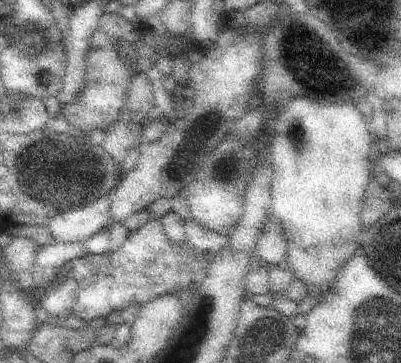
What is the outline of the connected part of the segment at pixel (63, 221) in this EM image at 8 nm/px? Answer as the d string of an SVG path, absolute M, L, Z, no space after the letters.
M102 197L88 205L72 205L50 221L54 241L64 244L85 243L95 234L109 228L113 221L111 200Z

